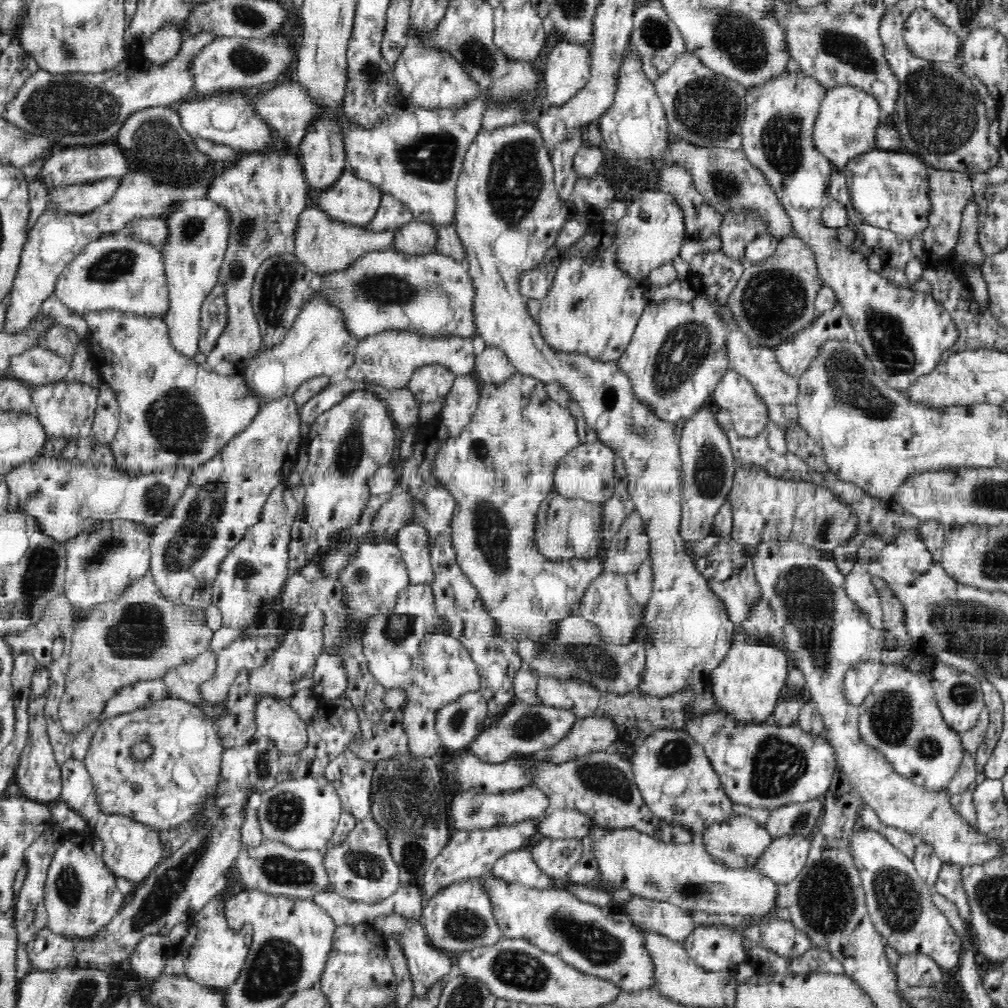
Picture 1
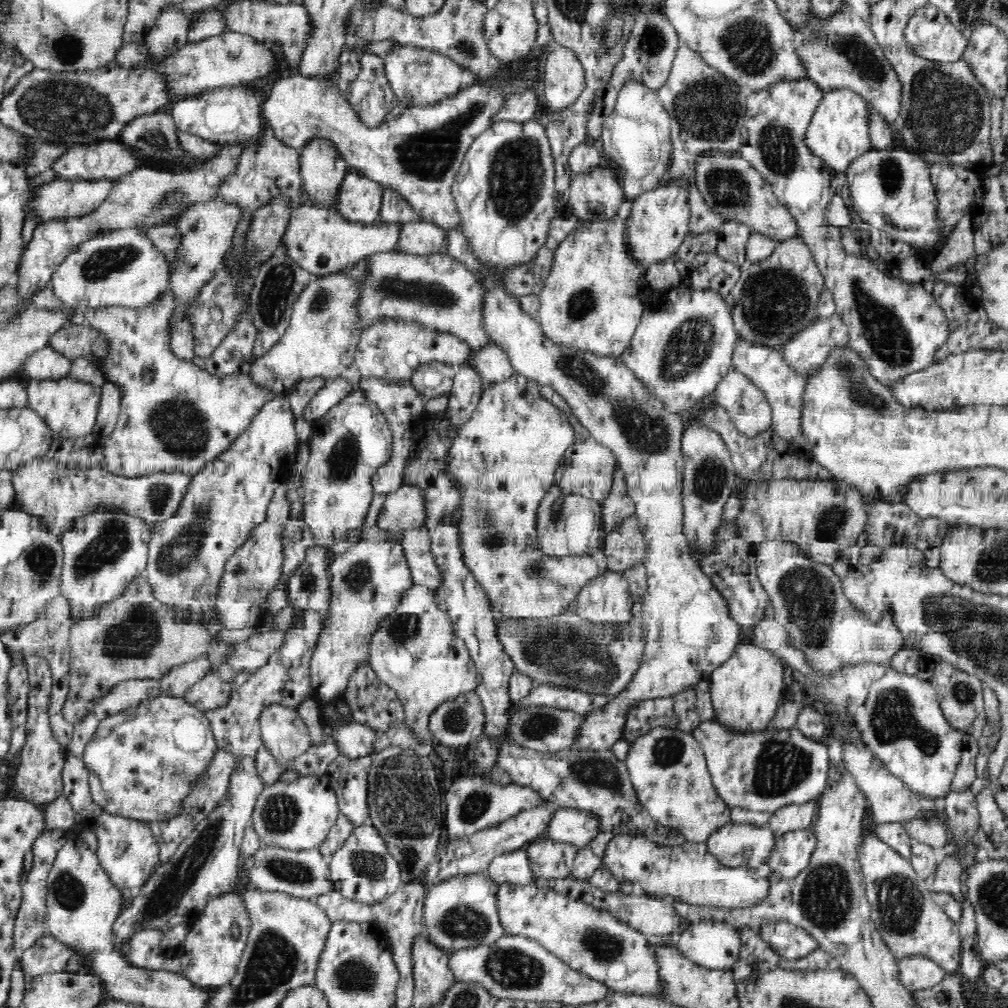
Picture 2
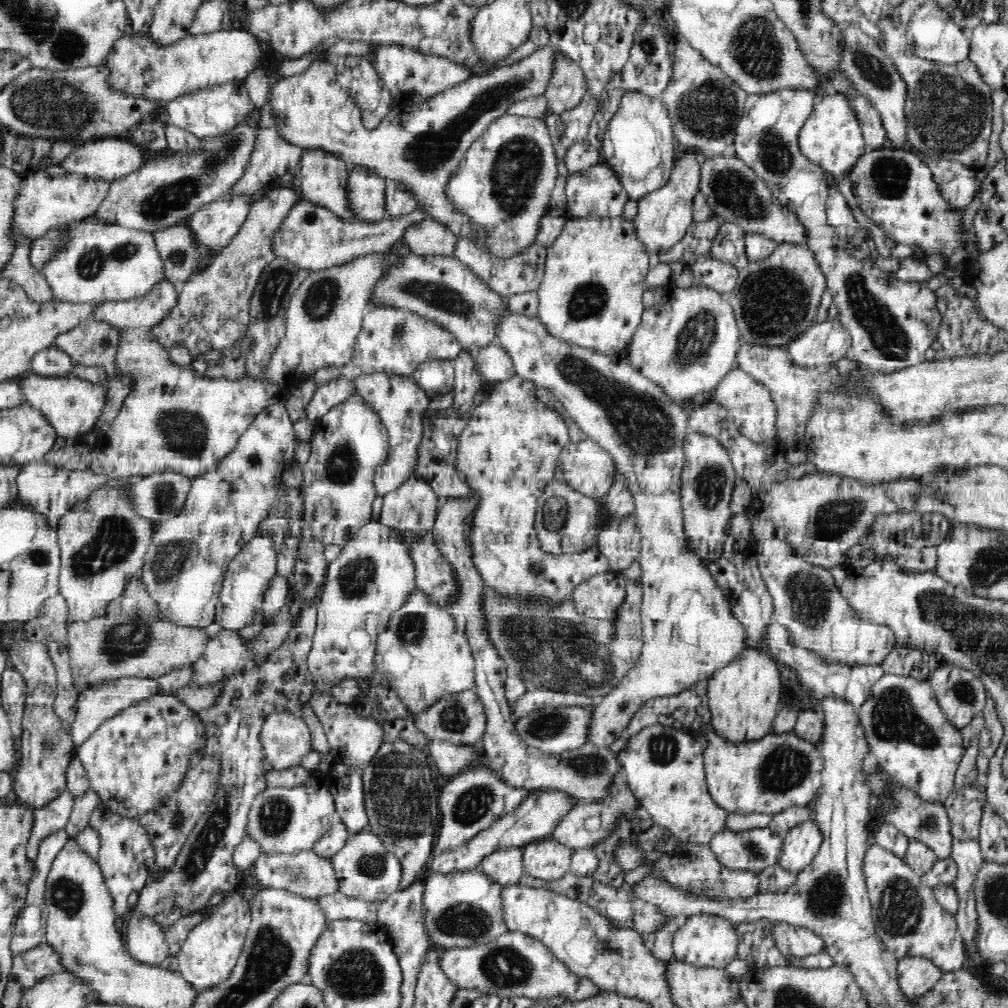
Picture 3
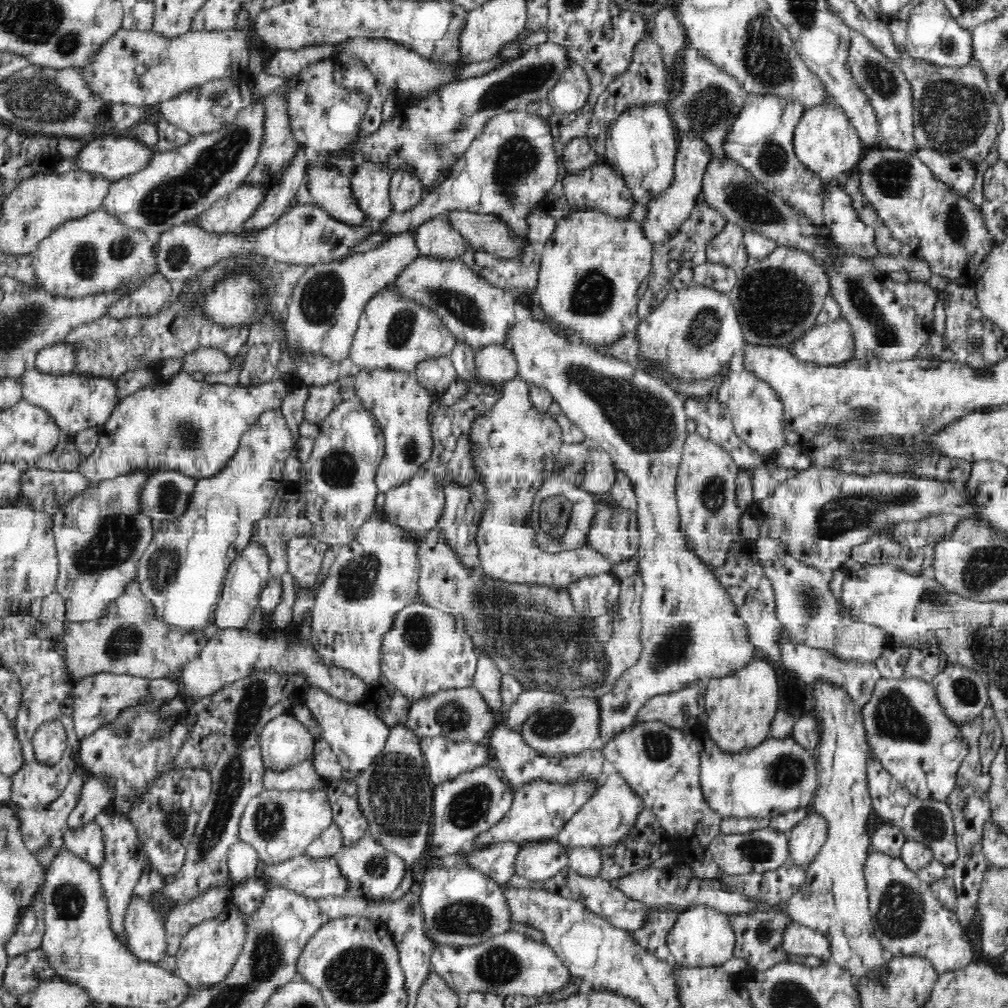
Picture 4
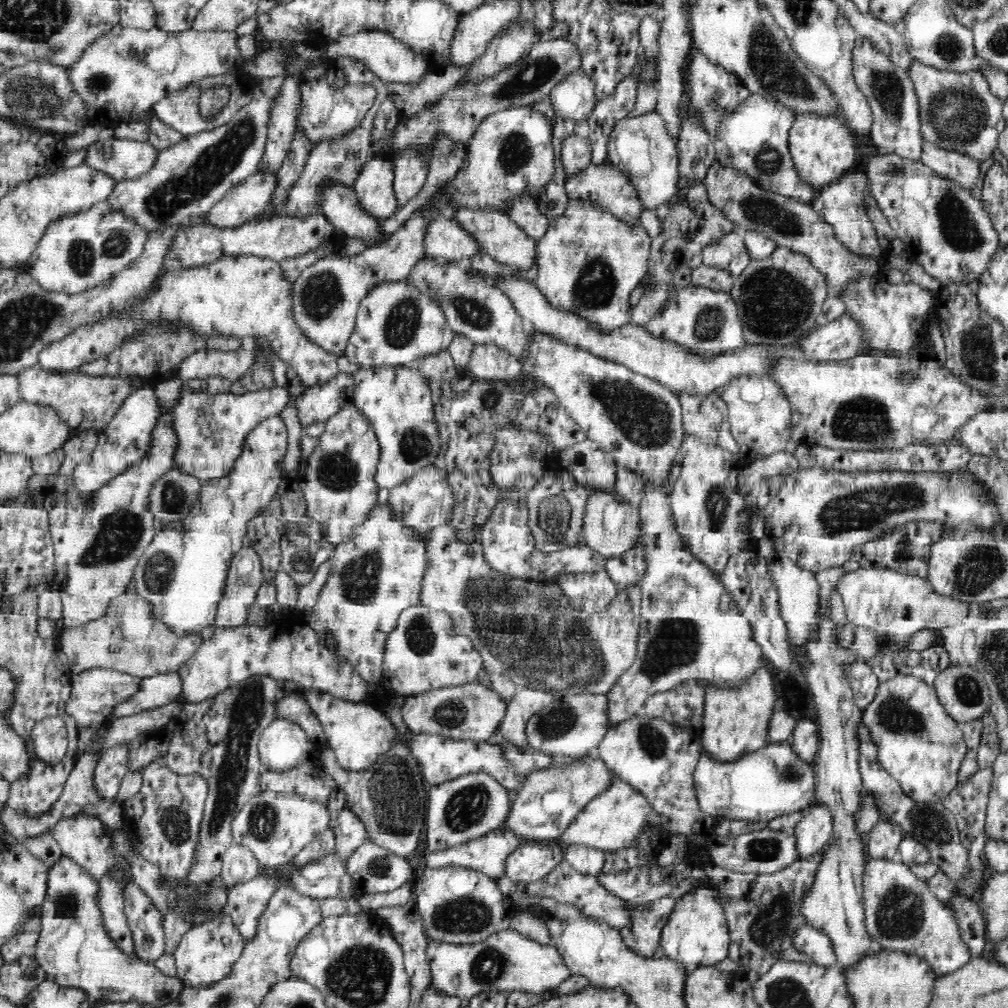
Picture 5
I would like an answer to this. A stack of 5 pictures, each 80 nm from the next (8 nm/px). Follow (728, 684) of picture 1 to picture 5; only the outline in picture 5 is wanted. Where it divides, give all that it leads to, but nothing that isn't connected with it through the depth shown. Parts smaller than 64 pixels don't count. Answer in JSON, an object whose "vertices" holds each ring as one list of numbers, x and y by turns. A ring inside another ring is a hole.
{"vertices":[[764,665,732,686,706,684,701,747,712,753,712,757,718,761,730,761,764,746,769,740,768,728,770,718,774,715,774,704,774,680]]}

